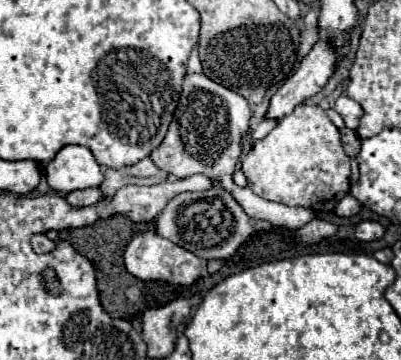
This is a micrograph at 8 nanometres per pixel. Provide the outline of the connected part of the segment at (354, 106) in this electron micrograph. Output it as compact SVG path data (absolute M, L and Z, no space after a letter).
M345 94L335 100L335 110L341 114L345 126L347 126L347 128L353 128L353 130L357 128L359 120L361 120L361 116L363 116L363 108L361 108L355 100L351 100L349 96L345 96Z

